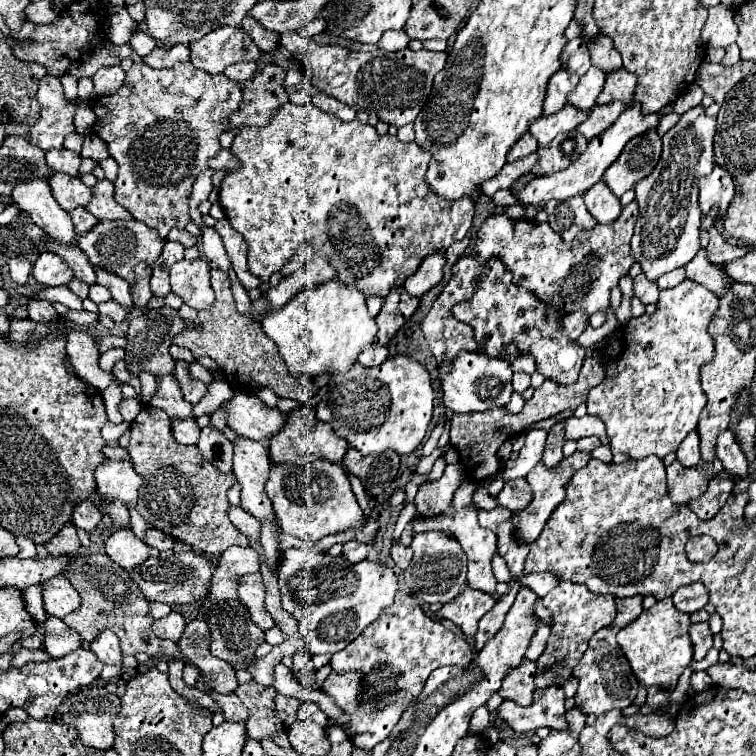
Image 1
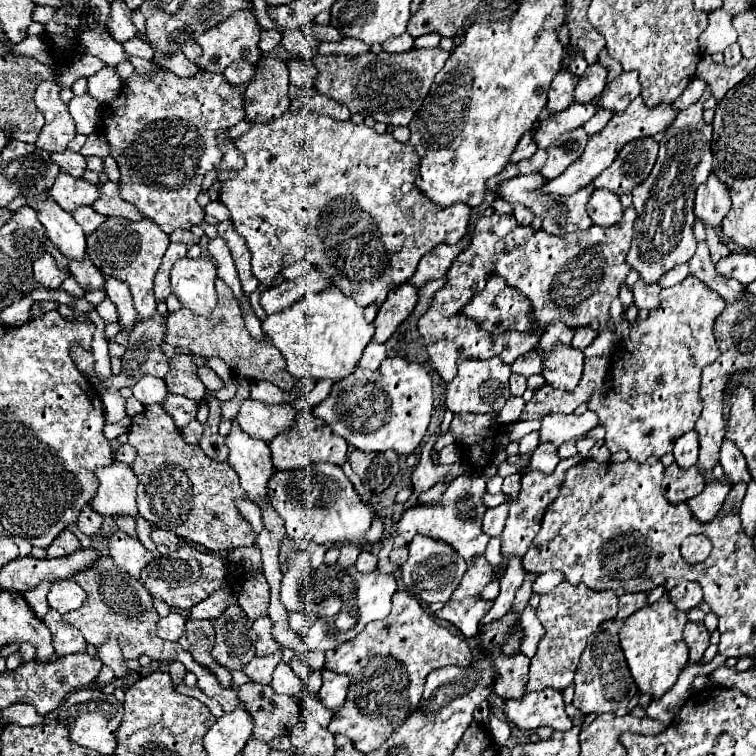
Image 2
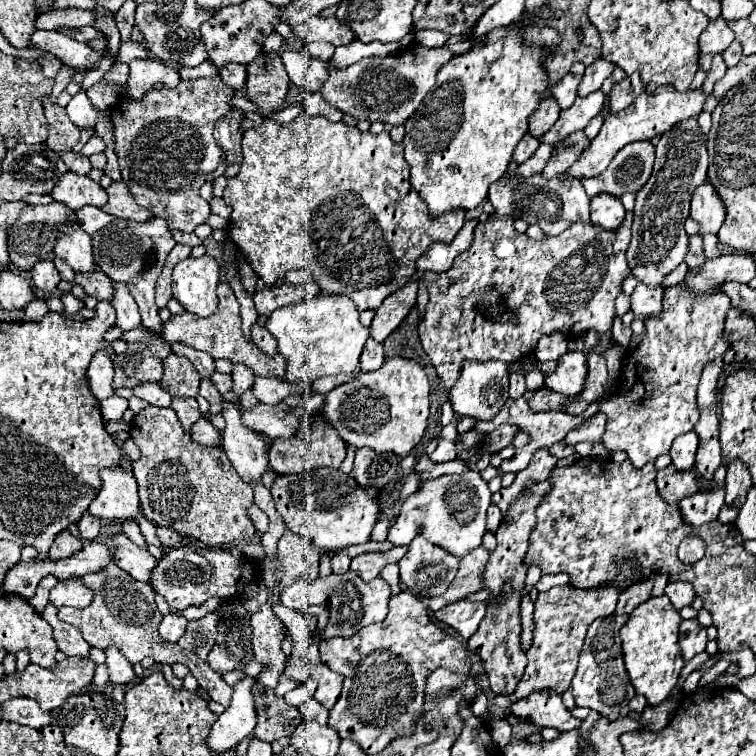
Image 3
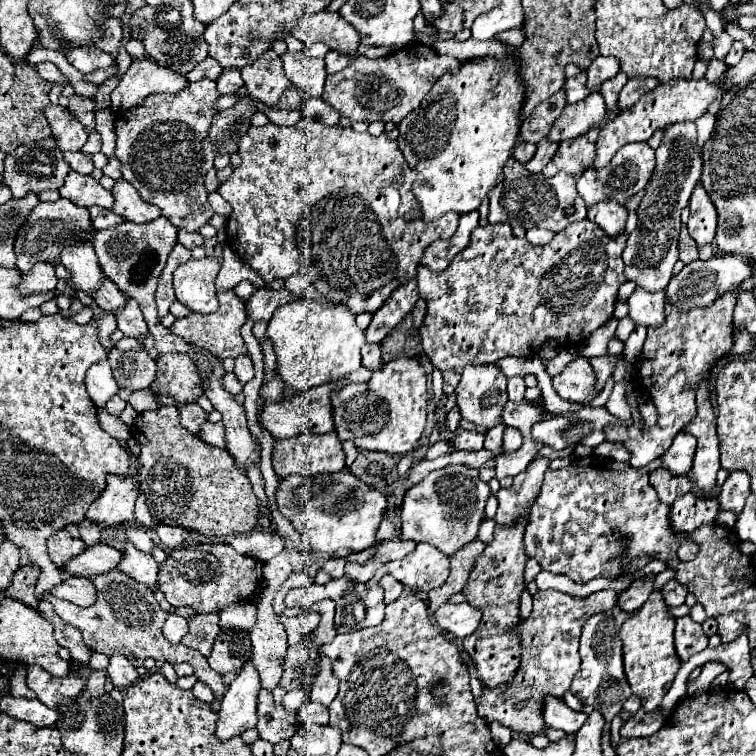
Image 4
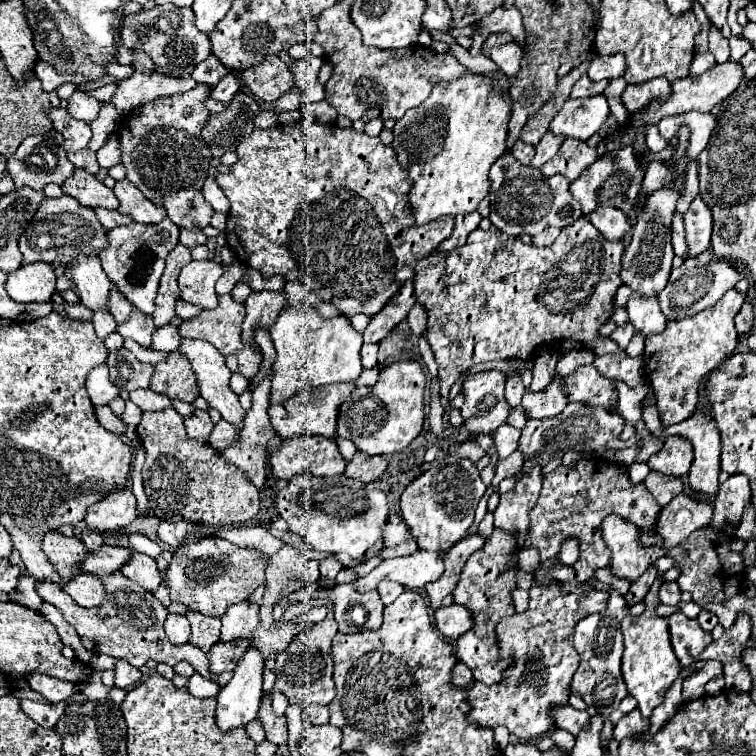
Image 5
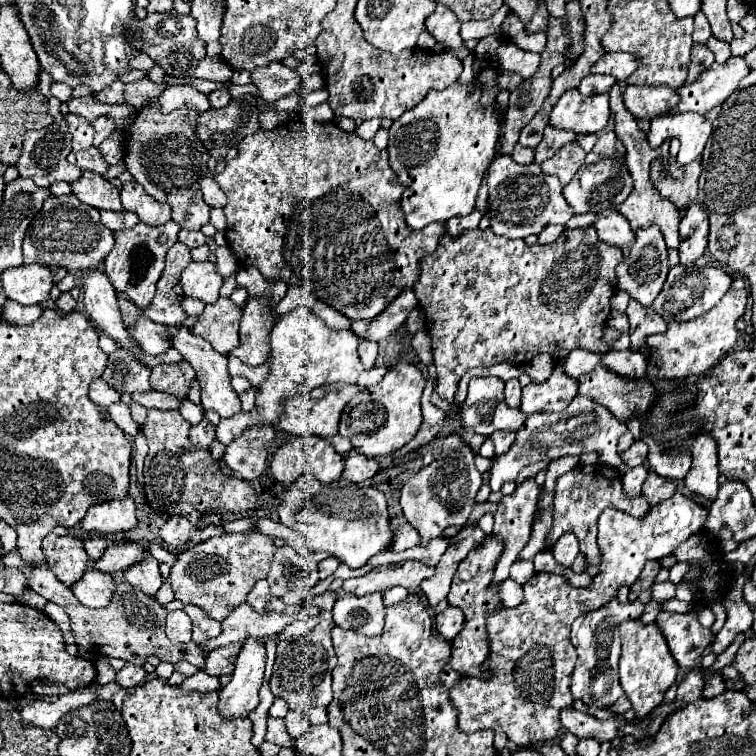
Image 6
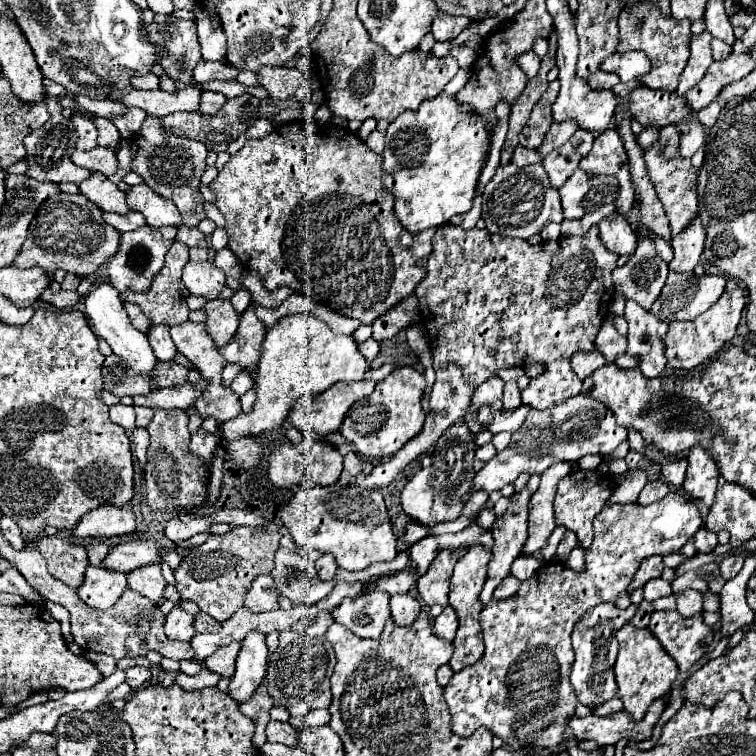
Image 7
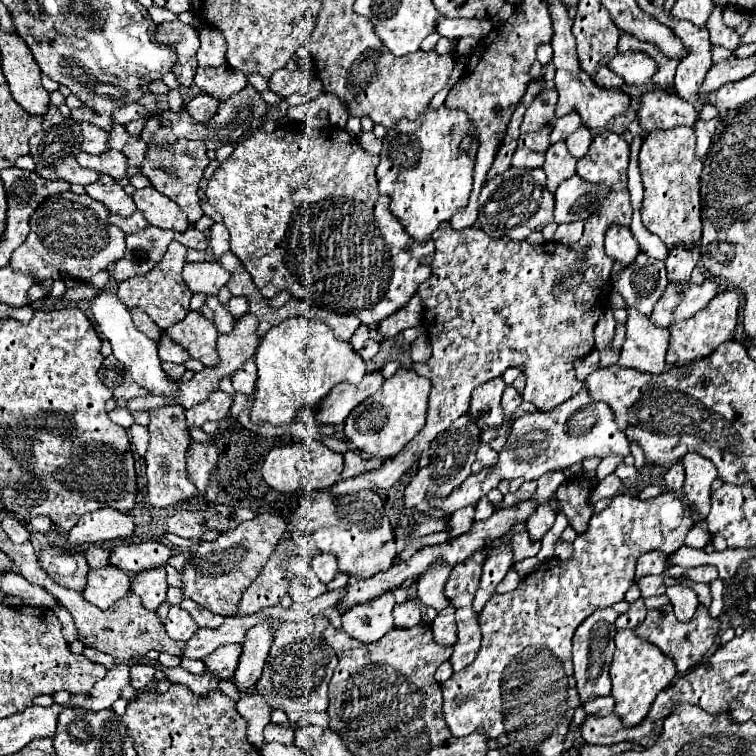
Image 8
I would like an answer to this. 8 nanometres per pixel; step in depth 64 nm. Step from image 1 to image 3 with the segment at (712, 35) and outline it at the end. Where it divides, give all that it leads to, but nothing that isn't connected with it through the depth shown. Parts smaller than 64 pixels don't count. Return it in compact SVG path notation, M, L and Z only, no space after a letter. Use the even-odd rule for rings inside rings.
M718 18L716 22L710 22L708 28L700 34L700 50L712 52L712 54L722 54L730 46L732 40L734 40L734 34L726 26L726 20Z

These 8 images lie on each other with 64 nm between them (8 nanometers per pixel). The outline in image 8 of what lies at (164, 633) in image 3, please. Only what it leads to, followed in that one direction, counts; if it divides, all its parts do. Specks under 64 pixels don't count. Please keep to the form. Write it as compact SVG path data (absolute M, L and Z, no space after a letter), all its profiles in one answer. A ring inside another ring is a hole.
M172 606L170 608L168 620L166 620L164 628L166 628L166 632L168 632L170 638L182 640L182 642L186 642L198 630L194 618L186 610L182 610L180 606Z

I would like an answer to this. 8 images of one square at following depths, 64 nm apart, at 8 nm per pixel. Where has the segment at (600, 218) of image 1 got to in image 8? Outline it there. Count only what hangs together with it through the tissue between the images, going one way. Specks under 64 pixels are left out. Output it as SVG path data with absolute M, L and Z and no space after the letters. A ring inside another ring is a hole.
M610 226L610 230L606 232L604 250L610 258L614 258L622 266L630 266L636 260L636 254L640 252L632 232L628 228L618 228L618 226Z

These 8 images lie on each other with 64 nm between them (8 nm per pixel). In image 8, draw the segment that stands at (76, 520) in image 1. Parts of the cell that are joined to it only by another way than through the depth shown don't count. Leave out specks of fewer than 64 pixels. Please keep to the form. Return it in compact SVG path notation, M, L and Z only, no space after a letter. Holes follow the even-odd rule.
M88 546L86 548L86 560L88 560L88 564L90 564L92 570L100 570L100 568L104 568L104 566L110 564L108 550L104 550L100 546Z

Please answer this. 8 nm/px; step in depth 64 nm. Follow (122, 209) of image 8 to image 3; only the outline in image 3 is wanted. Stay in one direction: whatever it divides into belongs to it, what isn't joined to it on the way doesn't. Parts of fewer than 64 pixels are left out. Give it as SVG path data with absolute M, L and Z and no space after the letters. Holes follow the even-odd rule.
M72 172L60 178L60 182L52 190L52 196L56 202L64 202L72 210L78 210L88 204L102 208L104 202L108 202L108 194L98 182L90 180L88 176L80 176Z

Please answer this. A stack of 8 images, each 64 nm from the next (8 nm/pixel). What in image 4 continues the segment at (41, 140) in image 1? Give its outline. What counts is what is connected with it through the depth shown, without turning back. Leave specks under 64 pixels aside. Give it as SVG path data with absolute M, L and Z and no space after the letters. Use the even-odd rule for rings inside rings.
M50 104L46 108L46 118L50 122L52 136L58 140L58 148L62 152L82 150L82 146L88 140L88 132L66 108L62 108L58 104Z

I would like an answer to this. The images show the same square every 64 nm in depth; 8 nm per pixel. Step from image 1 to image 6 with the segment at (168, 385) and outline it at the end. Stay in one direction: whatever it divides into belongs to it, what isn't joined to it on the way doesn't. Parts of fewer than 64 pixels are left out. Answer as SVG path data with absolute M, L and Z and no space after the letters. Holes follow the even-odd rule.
M204 418L198 426L190 428L190 442L194 444L194 448L204 448L204 450L210 450L210 444L216 440L216 434L214 434L214 428L212 424Z

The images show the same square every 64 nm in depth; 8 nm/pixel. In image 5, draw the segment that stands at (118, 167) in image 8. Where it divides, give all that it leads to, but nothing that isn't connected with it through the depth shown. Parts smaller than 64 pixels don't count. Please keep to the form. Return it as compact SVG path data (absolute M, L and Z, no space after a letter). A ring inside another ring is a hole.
M84 148L80 152L74 152L74 154L68 154L68 160L76 166L76 168L82 168L90 174L98 174L100 166L96 162L96 152L92 152L90 148Z

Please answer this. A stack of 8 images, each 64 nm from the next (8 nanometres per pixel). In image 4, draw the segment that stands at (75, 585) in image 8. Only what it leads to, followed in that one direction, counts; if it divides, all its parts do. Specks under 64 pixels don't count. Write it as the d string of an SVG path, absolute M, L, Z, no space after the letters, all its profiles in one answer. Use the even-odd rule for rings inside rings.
M64 528L54 532L50 538L48 538L48 554L52 558L52 562L58 566L58 568L64 568L66 562L70 562L72 556L78 556L86 550L86 544L80 540L80 538L72 538Z

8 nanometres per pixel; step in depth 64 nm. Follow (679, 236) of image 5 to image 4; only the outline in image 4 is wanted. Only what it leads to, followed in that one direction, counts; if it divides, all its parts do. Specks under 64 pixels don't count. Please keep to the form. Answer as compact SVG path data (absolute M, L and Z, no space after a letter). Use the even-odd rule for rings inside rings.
M682 226L682 230L680 230L680 260L682 260L684 264L688 264L688 262L692 262L692 260L698 260L696 244L694 244L694 240L690 238L686 226Z

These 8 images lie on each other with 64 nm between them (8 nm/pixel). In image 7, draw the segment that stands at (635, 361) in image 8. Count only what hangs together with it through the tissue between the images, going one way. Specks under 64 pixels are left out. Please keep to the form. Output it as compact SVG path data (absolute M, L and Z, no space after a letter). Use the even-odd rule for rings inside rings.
M626 300L628 320L628 350L634 358L640 358L640 372L646 378L656 378L666 368L664 356L664 334L668 332L668 324L660 322L652 312L640 308L636 302Z

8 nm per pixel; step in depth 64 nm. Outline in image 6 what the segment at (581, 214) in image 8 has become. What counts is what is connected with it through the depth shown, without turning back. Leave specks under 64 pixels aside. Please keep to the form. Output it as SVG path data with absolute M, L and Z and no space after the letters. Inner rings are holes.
M600 160L592 166L582 166L574 178L564 186L564 198L572 206L574 214L586 214L586 212L600 212L612 204L622 204L628 194L632 192L632 178L626 170L626 166L620 166L618 170L608 162Z

